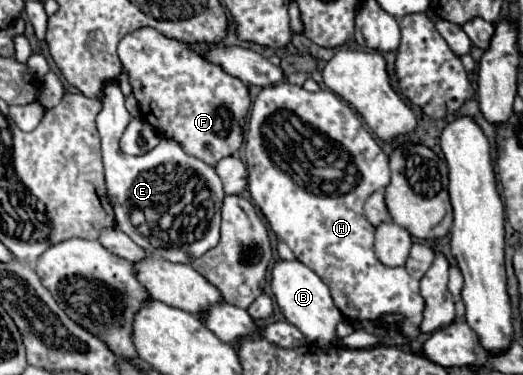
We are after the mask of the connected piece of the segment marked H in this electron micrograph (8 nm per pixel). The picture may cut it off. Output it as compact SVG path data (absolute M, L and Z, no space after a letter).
M278 83L278 85L270 85L264 87L260 91L260 95L254 101L252 107L252 115L250 115L250 127L248 127L248 137L246 137L246 145L244 145L244 155L246 155L246 167L248 167L248 191L254 199L254 203L260 207L260 211L264 213L264 217L268 219L272 231L276 233L278 239L282 239L292 253L296 255L298 261L302 261L304 265L308 265L330 289L332 299L336 303L336 307L340 309L340 313L344 315L344 321L354 325L358 321L378 321L386 315L400 315L402 319L396 323L398 331L408 337L408 339L416 339L420 335L420 323L422 323L422 315L424 315L424 299L420 295L420 283L416 279L412 279L404 267L386 267L378 261L378 257L374 255L374 225L370 225L370 221L366 221L364 215L364 203L366 199L374 193L374 191L384 191L390 183L390 167L388 167L388 157L386 153L380 149L380 145L374 141L374 137L364 129L362 121L356 117L356 113L332 91L318 91L318 93L308 93L306 89L292 85L292 83Z

